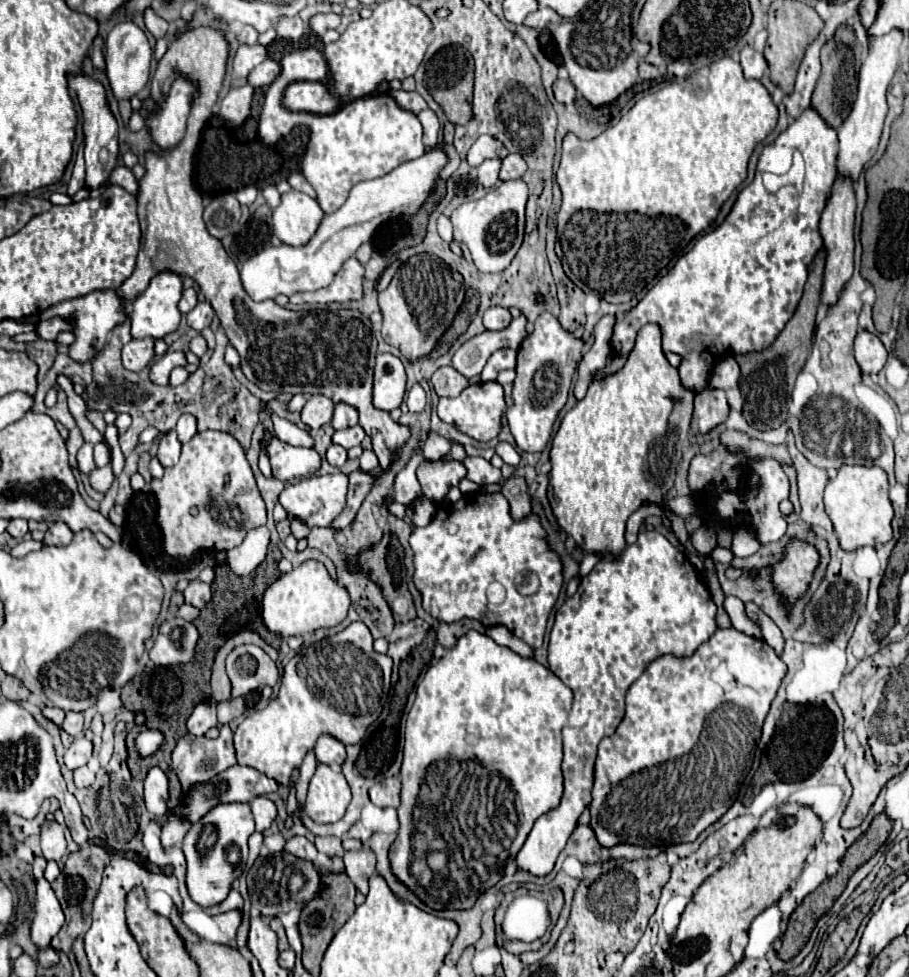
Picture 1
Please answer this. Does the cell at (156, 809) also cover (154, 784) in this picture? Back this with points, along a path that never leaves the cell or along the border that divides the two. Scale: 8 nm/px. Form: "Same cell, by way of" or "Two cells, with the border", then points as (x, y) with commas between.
Same cell, by way of (154, 797)

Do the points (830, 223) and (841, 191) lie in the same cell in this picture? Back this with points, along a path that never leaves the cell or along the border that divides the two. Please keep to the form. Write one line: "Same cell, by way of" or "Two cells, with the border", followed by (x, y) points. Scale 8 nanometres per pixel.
Same cell, by way of (829, 215)

